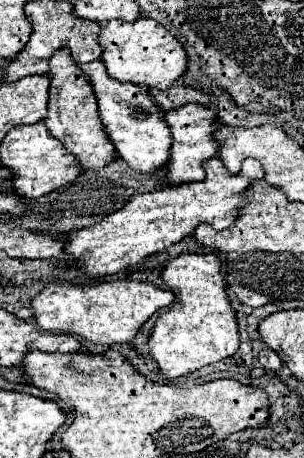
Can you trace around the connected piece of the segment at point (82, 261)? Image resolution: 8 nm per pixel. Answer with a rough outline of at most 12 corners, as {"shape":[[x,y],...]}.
{"shape":[[215,156],[201,182],[135,194],[65,232],[91,280],[125,270],[201,222],[235,222],[257,160],[231,176]]}

